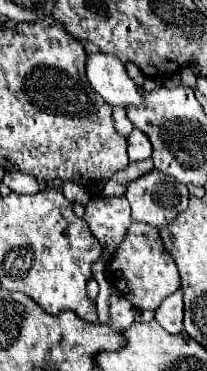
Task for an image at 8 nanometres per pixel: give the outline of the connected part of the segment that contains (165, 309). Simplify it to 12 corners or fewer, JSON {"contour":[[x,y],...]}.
{"contour":[[177,290],[155,310],[169,334],[183,332],[183,292]]}

